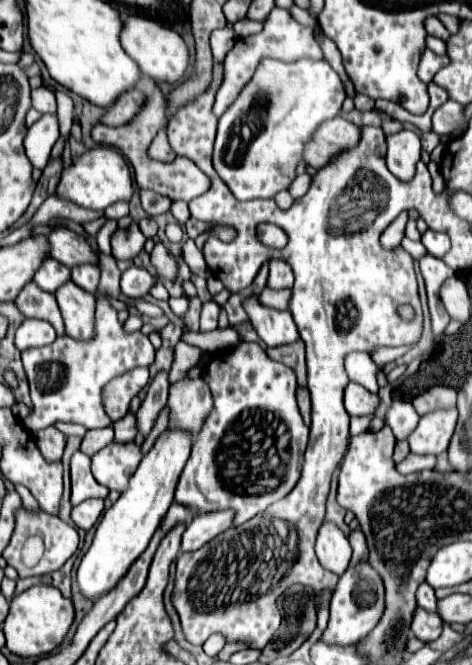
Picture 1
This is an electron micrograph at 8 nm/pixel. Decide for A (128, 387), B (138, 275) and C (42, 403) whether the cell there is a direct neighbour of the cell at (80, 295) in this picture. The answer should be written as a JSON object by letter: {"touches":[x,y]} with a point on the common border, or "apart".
{"A":"apart","B":"apart","C":{"touches":[92,327]}}

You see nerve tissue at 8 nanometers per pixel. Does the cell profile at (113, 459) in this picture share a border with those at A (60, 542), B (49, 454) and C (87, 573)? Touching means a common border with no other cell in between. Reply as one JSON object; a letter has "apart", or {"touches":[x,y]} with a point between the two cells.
{"A":"apart","B":"apart","C":{"touches":[132,474]}}

